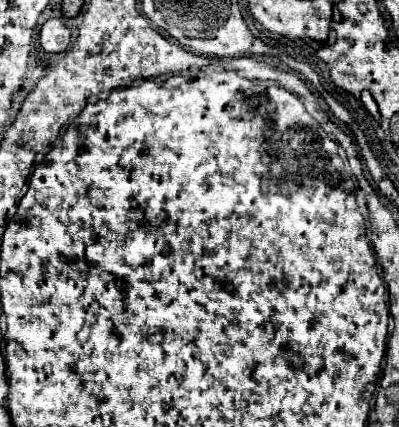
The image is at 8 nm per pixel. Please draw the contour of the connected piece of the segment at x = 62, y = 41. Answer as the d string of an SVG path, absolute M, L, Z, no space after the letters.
M51 18L41 26L39 42L45 52L49 54L65 52L69 46L69 40L71 40L71 32L59 18Z

